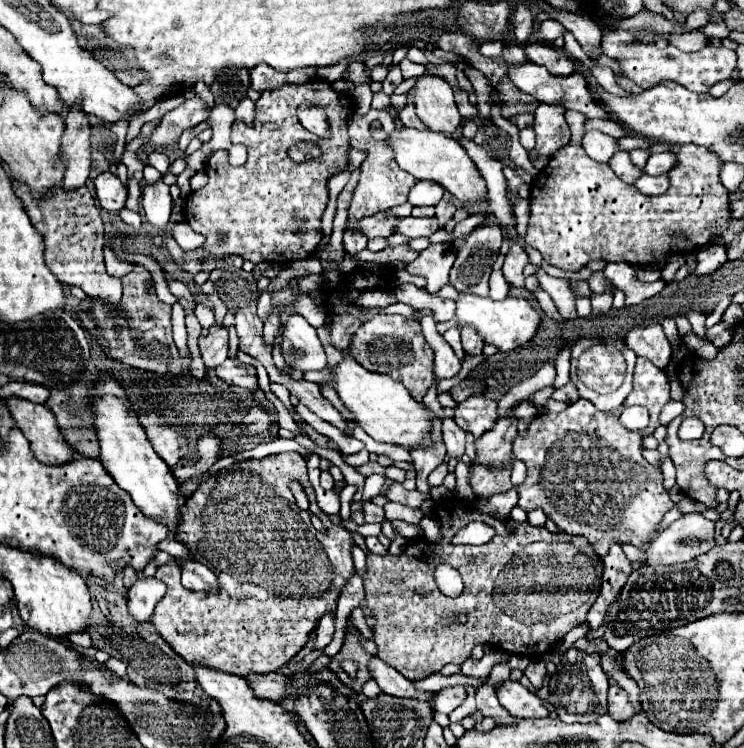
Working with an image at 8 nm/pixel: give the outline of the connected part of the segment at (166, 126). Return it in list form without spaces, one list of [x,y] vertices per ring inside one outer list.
[[[192,97],[190,101],[184,101],[180,107],[168,111],[160,119],[160,123],[152,129],[150,139],[144,145],[146,147],[164,147],[164,145],[176,143],[186,129],[192,129],[194,125],[206,121],[208,113],[210,113],[210,109],[206,109],[206,105],[198,97]]]

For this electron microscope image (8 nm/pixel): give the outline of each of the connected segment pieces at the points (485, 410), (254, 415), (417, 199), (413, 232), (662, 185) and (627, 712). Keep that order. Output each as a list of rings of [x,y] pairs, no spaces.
[[[472,395],[466,401],[458,403],[454,409],[454,421],[464,431],[470,431],[474,437],[480,437],[488,429],[494,427],[498,419],[496,401],[484,395]]]
[[[252,407],[248,411],[248,415],[242,419],[242,425],[246,427],[246,435],[262,433],[270,427],[270,423],[274,423],[274,419],[266,411],[262,411],[260,407]]]
[[[418,181],[410,195],[408,195],[408,203],[414,207],[422,207],[422,205],[436,205],[444,195],[444,189],[436,183],[428,183],[428,181]]]
[[[398,217],[396,233],[406,237],[430,237],[438,229],[438,221],[432,217]]]
[[[642,175],[636,179],[634,183],[638,187],[640,193],[644,195],[662,195],[668,191],[670,183],[668,183],[668,175],[658,175],[658,177],[652,177],[652,175]]]
[[[610,677],[610,693],[608,693],[608,715],[616,721],[626,721],[634,715],[624,689],[618,683],[614,683],[612,677]]]

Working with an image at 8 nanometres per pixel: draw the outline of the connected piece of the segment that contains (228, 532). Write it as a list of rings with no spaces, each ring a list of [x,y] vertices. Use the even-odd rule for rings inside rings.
[[[278,453],[260,461],[250,459],[212,475],[186,501],[176,539],[190,547],[192,559],[204,563],[218,575],[220,591],[192,592],[184,588],[180,585],[180,567],[176,563],[168,563],[156,571],[156,577],[164,581],[168,589],[154,609],[152,623],[156,631],[172,645],[172,649],[188,663],[202,663],[242,677],[250,671],[270,673],[286,665],[306,645],[318,619],[336,609],[340,589],[354,573],[350,555],[350,545],[354,541],[342,525],[334,527],[328,515],[318,509],[314,489],[306,475],[306,461],[300,453]],[[292,481],[298,481],[304,487],[310,501],[310,513],[314,511],[320,517],[326,527],[324,533],[310,523],[310,513],[300,511],[296,517],[292,517],[286,509],[274,507],[296,505],[290,491]]]

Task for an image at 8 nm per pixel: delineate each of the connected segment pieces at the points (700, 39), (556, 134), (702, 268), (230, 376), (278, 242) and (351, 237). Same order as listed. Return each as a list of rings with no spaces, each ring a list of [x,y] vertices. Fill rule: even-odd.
[[[696,31],[668,34],[666,37],[668,37],[669,44],[678,47],[681,51],[698,51],[698,49],[702,49],[708,43],[708,39],[702,33],[696,33]]]
[[[540,103],[536,107],[536,121],[532,127],[536,131],[536,147],[528,155],[530,161],[536,161],[536,157],[546,153],[556,153],[570,143],[570,129],[564,121],[562,107]]]
[[[704,245],[700,251],[696,251],[696,261],[698,261],[698,267],[696,267],[696,275],[706,275],[706,273],[712,273],[716,271],[720,265],[726,263],[726,247],[722,245]]]
[[[226,359],[222,365],[218,365],[218,367],[214,369],[214,373],[216,373],[222,381],[226,381],[226,383],[230,383],[230,385],[236,385],[236,387],[244,387],[244,389],[258,387],[256,377],[248,375],[248,373],[246,373],[240,365],[236,365],[232,359]]]
[[[314,79],[306,85],[284,85],[276,91],[262,93],[262,97],[256,101],[256,117],[254,117],[252,127],[244,125],[242,121],[234,121],[234,125],[232,125],[232,143],[234,145],[242,143],[248,147],[248,161],[242,167],[232,167],[228,163],[228,151],[212,153],[206,163],[206,175],[210,177],[208,183],[202,189],[194,191],[186,201],[186,207],[184,207],[186,223],[194,231],[198,231],[206,237],[204,247],[198,249],[200,255],[194,255],[192,259],[186,259],[186,261],[198,261],[200,257],[204,257],[204,253],[240,255],[252,263],[262,263],[262,261],[286,263],[286,261],[308,257],[322,239],[320,217],[322,217],[322,211],[326,209],[326,201],[328,201],[326,179],[328,179],[328,175],[340,171],[346,165],[348,147],[350,147],[348,133],[346,133],[346,121],[350,119],[350,115],[352,115],[352,99],[348,95],[336,93],[330,87],[330,83],[322,81],[322,79]],[[304,101],[314,103],[316,107],[326,107],[332,137],[316,137],[314,133],[310,133],[308,129],[302,127],[296,111]],[[310,137],[314,137],[314,143],[318,147],[322,147],[322,155],[318,159],[294,163],[286,153],[288,147],[294,145],[298,139],[310,139]],[[300,217],[308,221],[304,229],[300,229],[300,225],[296,223]]]
[[[350,227],[344,235],[344,251],[352,257],[356,257],[362,249],[366,249],[366,243],[368,243],[368,239],[364,239],[360,233],[356,233],[354,227]]]

